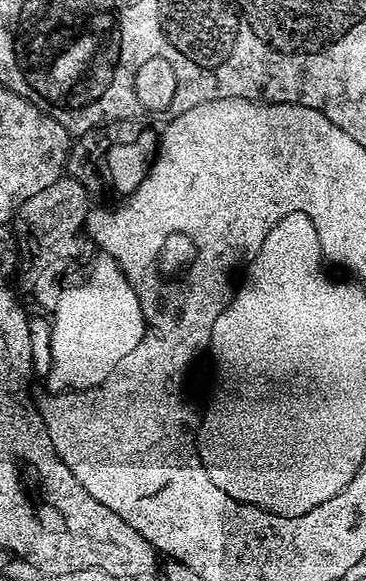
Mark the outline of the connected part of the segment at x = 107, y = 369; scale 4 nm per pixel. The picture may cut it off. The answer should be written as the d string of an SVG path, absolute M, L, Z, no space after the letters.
M101 253L84 283L65 287L52 311L50 368L46 378L50 394L71 393L101 386L104 379L136 348L146 333L138 294L127 282L110 254Z

